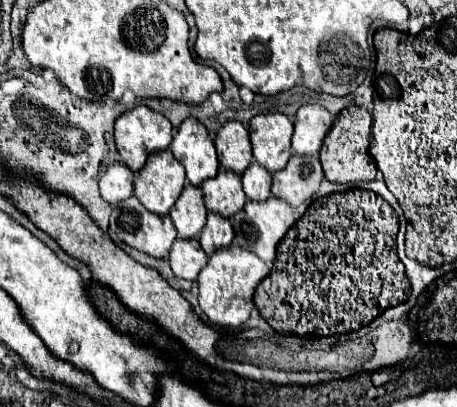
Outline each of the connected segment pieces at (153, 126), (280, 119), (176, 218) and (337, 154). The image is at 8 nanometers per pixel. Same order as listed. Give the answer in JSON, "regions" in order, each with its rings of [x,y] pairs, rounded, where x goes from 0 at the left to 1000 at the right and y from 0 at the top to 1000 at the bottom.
{"regions":[[[[302,258],[254,292],[249,342],[267,396],[302,425],[328,376],[372,361],[376,302],[354,278]]],[[[617,278],[560,283],[547,297],[547,346],[556,391],[591,425],[604,425],[626,410],[639,381],[635,337],[639,297]]],[[[407,455],[398,479],[389,484],[381,514],[372,518],[372,533],[381,543],[381,558],[398,587],[416,587],[438,577],[446,548],[451,548],[451,504],[446,479],[438,459]]],[[[757,263],[731,297],[700,371],[709,430],[726,450],[805,450],[823,435],[823,400],[805,366],[814,351],[814,283],[796,263]]]]}

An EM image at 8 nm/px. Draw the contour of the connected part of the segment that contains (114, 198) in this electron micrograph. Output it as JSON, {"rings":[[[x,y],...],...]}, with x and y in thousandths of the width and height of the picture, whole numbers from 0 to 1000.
{"rings":[[[245,400],[219,435],[219,474],[245,504],[280,489],[289,469],[293,469],[293,425],[271,400]]]}

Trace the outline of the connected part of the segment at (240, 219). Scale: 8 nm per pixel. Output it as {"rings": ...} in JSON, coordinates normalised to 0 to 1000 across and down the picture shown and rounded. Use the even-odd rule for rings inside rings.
{"rings":[[[591,484],[582,494],[543,494],[534,504],[534,514],[525,523],[512,528],[508,558],[512,558],[512,597],[530,612],[543,612],[551,622],[560,622],[586,656],[595,656],[600,631],[604,631],[604,602],[613,597],[613,587],[630,572],[630,563],[648,548],[643,533],[643,514],[635,504],[626,504],[626,494]]]}

